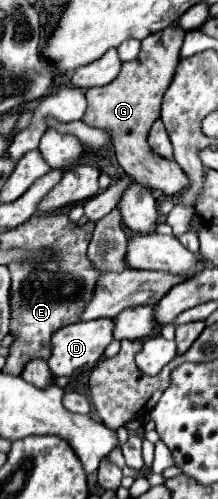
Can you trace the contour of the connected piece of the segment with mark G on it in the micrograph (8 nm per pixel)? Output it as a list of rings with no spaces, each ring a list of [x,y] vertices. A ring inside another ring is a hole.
[[[174,22],[172,26],[144,38],[138,58],[134,58],[132,62],[124,62],[116,80],[112,80],[104,88],[86,90],[88,110],[82,118],[82,122],[96,128],[108,126],[108,130],[112,132],[112,144],[116,150],[118,164],[124,168],[124,172],[130,174],[138,184],[158,188],[166,196],[180,194],[180,190],[188,186],[188,176],[184,174],[184,170],[180,170],[176,160],[160,158],[160,154],[156,154],[148,146],[146,138],[154,120],[160,118],[160,102],[180,62],[184,34],[186,30],[180,28],[178,22]]]

